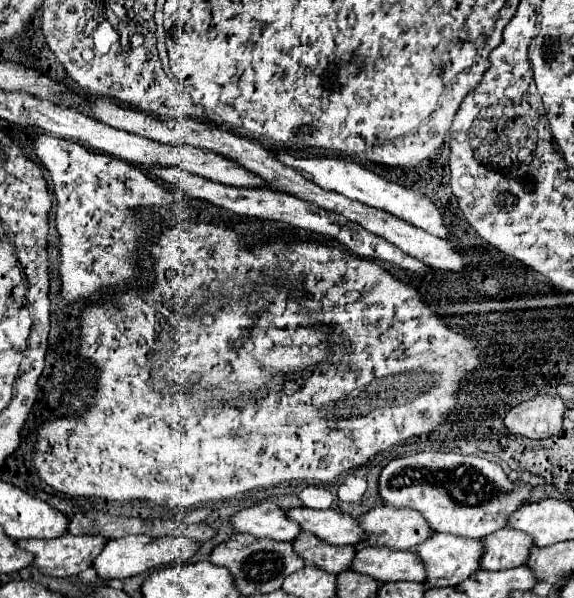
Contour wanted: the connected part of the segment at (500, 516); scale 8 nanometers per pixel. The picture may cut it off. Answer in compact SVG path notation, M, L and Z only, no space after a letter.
M416 453L416 455L404 455L398 459L392 459L378 477L378 491L386 505L390 507L408 507L428 521L432 531L438 533L450 533L458 537L472 537L482 539L488 533L494 533L502 527L506 527L506 519L510 513L514 513L520 505L524 505L530 499L530 487L514 485L506 479L504 469L498 463L492 463L488 459L482 459L478 455L462 455L462 453Z

